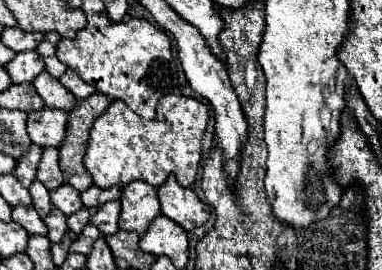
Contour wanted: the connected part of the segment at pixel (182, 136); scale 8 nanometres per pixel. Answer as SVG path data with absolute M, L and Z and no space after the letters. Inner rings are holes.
M166 94L160 98L156 106L156 118L140 118L122 100L114 100L110 108L96 118L90 130L90 142L84 156L84 166L92 174L94 184L98 188L126 186L132 180L144 180L158 188L160 184L164 184L170 172L176 176L180 186L192 186L198 174L198 164L202 160L202 136L206 126L208 126L208 106L196 98Z

